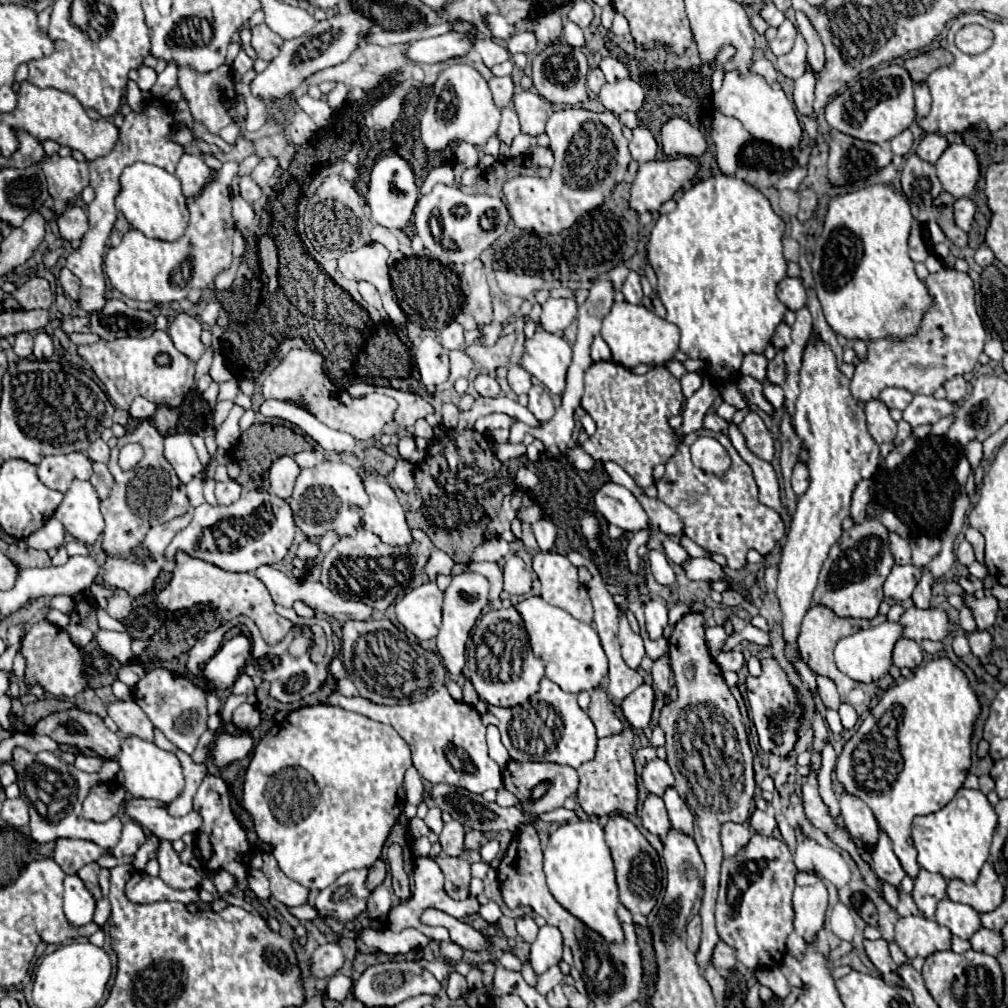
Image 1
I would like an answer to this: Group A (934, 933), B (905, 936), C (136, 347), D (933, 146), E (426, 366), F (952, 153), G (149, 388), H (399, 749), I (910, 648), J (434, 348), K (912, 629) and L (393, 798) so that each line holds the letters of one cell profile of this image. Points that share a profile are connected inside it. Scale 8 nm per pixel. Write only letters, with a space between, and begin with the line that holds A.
A B
C G
D
E J
F
H L
I
K

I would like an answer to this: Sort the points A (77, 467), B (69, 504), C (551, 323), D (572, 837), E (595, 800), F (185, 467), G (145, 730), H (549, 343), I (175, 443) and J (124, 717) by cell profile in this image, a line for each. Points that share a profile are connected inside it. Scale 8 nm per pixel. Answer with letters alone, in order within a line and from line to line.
A
B
C
D
E
F I
G J
H

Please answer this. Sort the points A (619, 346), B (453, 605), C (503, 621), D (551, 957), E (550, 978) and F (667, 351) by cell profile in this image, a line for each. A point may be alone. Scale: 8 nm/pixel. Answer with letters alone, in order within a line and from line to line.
A F
B
C
D
E

